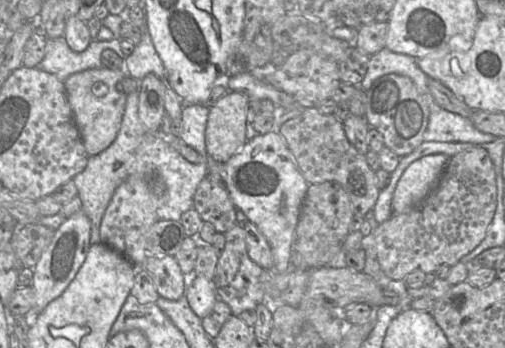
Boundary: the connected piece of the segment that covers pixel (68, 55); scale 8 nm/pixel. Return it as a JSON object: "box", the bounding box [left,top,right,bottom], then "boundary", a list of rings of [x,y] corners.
{"box":[37,36,123,82],"boundary":[[[65,36],[48,39],[45,55],[37,67],[54,74],[59,80],[65,82],[74,73],[103,67],[101,54],[105,49],[111,49],[119,57],[123,57],[118,37],[114,37],[110,41],[92,39],[83,52],[71,50]]]}

